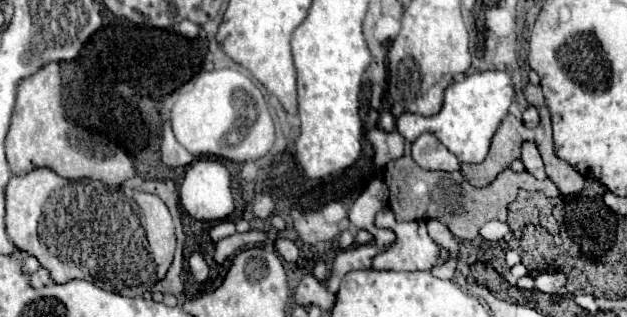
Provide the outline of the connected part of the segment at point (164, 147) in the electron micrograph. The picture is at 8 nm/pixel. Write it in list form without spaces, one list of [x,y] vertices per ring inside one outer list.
[[[165,121],[163,125],[163,143],[161,143],[161,159],[165,165],[169,167],[187,167],[191,163],[197,161],[197,157],[189,155],[189,151],[185,151],[185,147],[181,147],[169,127],[169,121]]]

